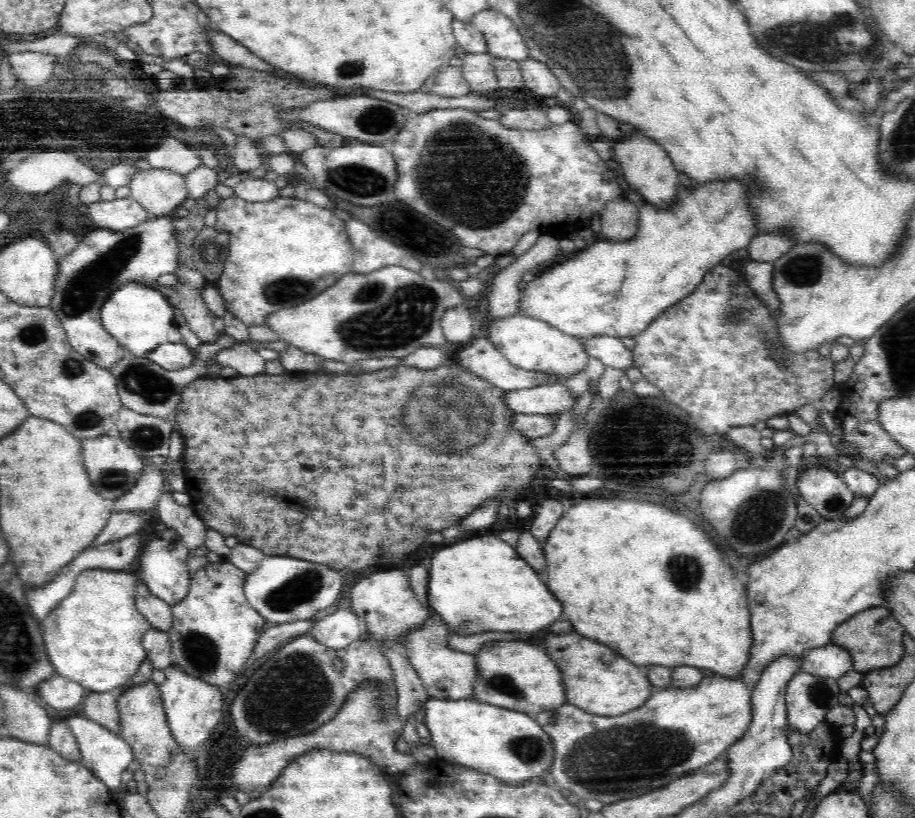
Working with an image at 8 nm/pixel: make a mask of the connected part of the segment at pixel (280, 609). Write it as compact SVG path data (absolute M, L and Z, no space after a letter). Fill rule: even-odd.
M266 556L258 568L245 578L245 597L267 622L286 624L310 619L318 610L328 608L342 592L342 578L322 563L306 562L288 556Z

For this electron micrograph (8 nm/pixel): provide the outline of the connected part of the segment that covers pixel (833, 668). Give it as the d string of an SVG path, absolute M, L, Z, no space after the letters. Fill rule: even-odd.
M831 642L805 653L801 662L801 670L834 679L844 676L852 666L852 653L848 647Z

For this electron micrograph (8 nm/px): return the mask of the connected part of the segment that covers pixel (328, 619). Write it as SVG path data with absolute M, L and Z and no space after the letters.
M351 609L337 610L315 622L309 634L314 640L332 650L340 650L360 639L364 622Z

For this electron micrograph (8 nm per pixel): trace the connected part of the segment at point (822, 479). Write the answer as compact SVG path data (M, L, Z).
M812 468L802 474L798 490L826 521L840 520L856 497L843 478L826 468Z

